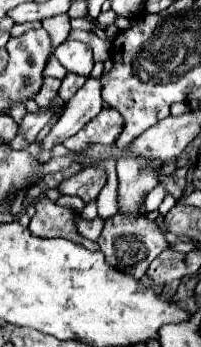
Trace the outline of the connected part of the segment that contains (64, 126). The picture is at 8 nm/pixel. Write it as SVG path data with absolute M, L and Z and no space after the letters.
M87 78L85 86L71 98L65 102L63 114L57 120L57 124L51 128L51 132L41 140L41 150L37 154L37 160L41 164L45 164L47 160L53 158L51 148L55 144L61 144L65 138L77 134L91 118L95 118L101 112L101 80L99 78Z

